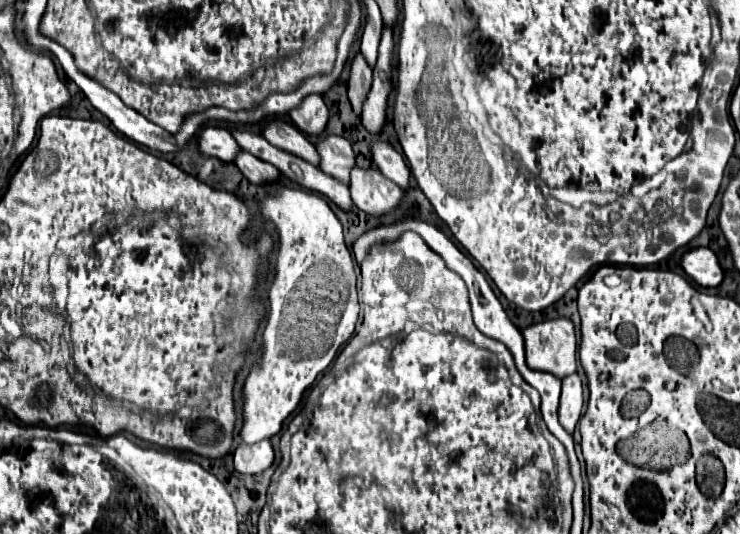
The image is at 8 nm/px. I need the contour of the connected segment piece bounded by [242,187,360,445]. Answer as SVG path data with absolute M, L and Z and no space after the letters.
M276 187L262 201L262 215L274 223L280 247L276 259L276 277L268 287L268 309L266 325L262 335L268 335L260 351L260 367L252 369L244 387L244 425L242 441L256 443L266 437L274 437L282 423L292 415L292 411L302 401L302 395L314 385L316 377L332 363L338 349L352 337L354 325L358 321L358 295L356 295L355 260L344 243L342 225L332 213L328 203L302 189Z

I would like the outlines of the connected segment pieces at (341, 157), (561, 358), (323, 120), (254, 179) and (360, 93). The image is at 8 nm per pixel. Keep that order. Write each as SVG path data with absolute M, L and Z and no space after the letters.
M330 135L316 147L322 157L320 169L344 185L350 185L350 171L356 167L356 155L350 141L338 135Z
M552 319L522 331L526 339L526 363L564 379L576 373L576 333L570 319Z
M310 95L302 101L302 105L290 111L292 123L306 135L322 135L328 123L328 107L320 95Z
M240 151L240 155L236 157L236 167L252 185L268 185L280 179L280 171L274 165L260 161L248 151Z
M356 55L348 79L348 99L358 117L362 113L362 103L370 91L370 83L372 83L372 69L368 67L366 59L362 59L362 55Z

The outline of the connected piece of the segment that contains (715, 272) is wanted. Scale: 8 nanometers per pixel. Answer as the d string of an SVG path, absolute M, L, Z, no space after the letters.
M708 247L688 251L682 257L682 267L702 287L718 287L724 279L724 271L718 263L718 257Z

